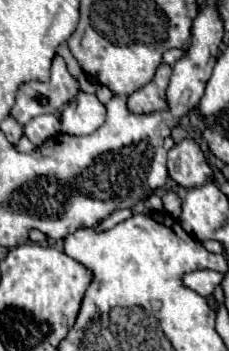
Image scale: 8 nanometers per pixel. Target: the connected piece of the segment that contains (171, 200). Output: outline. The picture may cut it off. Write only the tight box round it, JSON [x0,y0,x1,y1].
[163,192,181,218]

